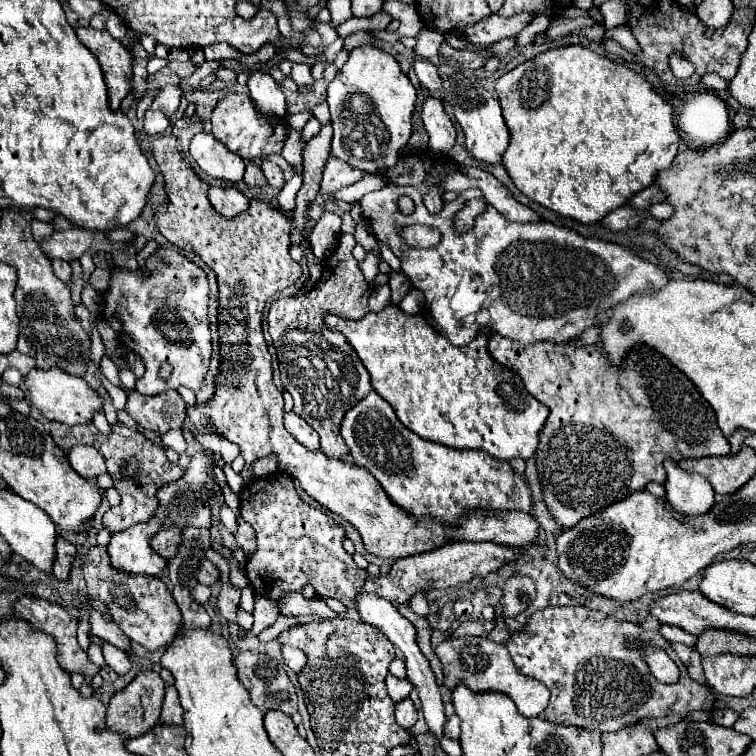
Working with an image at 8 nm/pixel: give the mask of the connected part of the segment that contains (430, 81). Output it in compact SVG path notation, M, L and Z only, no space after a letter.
M415 58L413 60L413 70L417 74L417 78L421 80L421 84L429 90L441 90L441 78L437 74L437 68L433 66L433 62L429 60L421 60L421 58Z

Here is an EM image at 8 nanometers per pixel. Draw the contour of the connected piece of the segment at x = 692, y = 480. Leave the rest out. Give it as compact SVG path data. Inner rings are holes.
M665 460L667 470L667 502L673 506L675 512L683 516L701 516L707 514L713 506L713 488L707 478L697 472L685 472L677 468L673 460Z

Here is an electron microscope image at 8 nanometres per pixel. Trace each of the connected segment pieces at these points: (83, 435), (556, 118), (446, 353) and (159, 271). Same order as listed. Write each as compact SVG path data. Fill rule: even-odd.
M51 422L51 436L53 436L55 444L61 450L69 450L75 444L91 444L109 462L109 476L113 478L113 486L121 494L121 504L115 506L115 508L111 508L103 516L103 528L109 530L111 534L127 530L129 524L149 522L149 518L157 512L157 506L159 506L159 502L157 502L157 490L163 484L169 484L169 482L173 482L173 480L177 480L177 478L183 476L179 464L171 464L165 458L163 448L155 446L151 440L147 440L139 432L129 430L123 424L115 424L113 426L113 434L111 436L103 436L95 428L95 424L65 426L65 424L59 424L59 422Z
M567 46L567 48L555 48L555 50L547 50L527 62L523 62L521 66L513 68L511 72L507 72L505 76L501 76L495 84L495 92L499 96L499 102L501 102L501 108L503 108L503 118L505 118L505 124L509 128L509 134L511 134L511 140L509 140L509 146L507 150L503 152L503 166L509 174L509 178L513 180L513 184L531 200L539 202L541 206L553 210L553 212L559 212L561 216L567 216L567 218L573 218L577 222L583 222L583 224L595 224L595 222L601 222L609 212L613 212L615 208L621 208L623 204L629 202L629 198L633 198L633 194L637 194L639 190L651 186L657 178L657 172L663 170L663 168L669 168L673 158L677 156L677 146L679 146L679 134L675 130L675 124L673 124L673 108L667 100L663 100L657 92L653 92L651 84L637 72L621 66L621 64L615 64L603 56L597 56L595 52L591 52L589 48L583 48L583 46Z
M393 304L377 314L369 312L361 320L343 320L339 316L327 314L325 324L347 338L347 342L355 348L361 362L369 370L373 390L393 406L403 426L407 426L417 436L451 448L485 450L497 460L529 460L535 454L539 432L545 426L549 408L525 392L517 374L503 368L489 356L485 334L479 334L467 346L453 346L447 338L437 334L421 314L405 314L399 306Z
M159 248L155 252L155 256L149 256L147 270L151 272L149 276L143 276L141 270L135 270L135 272L115 270L113 272L111 288L103 294L103 318L117 332L117 340L131 352L139 354L145 364L147 372L143 378L137 380L137 386L135 386L135 390L139 394L155 396L165 390L175 390L179 386L187 386L189 390L197 392L205 382L205 374L209 370L209 360L213 354L209 318L207 318L207 312L209 312L207 276L197 264L193 264L181 252L171 250L171 248ZM163 362L171 364L171 368L173 368L171 376L167 380L159 378L159 368Z

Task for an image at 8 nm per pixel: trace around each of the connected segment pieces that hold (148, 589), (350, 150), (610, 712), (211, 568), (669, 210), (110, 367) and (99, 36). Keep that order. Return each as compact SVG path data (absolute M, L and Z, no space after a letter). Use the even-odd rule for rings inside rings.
M91 548L87 560L83 562L83 572L87 580L87 590L91 598L103 600L109 610L113 622L137 644L141 644L145 650L163 650L173 640L177 630L181 628L181 610L173 602L173 596L169 588L159 578L149 576L133 576L123 574L119 570L113 570L109 566L109 554L107 548Z
M373 46L353 48L349 60L337 72L335 80L327 88L327 104L331 110L331 122L335 130L331 154L365 172L379 172L393 168L413 132L411 118L415 110L415 100L417 100L417 90L413 88L409 78L401 72L397 60L391 54L385 54Z
M551 606L531 614L525 628L509 636L505 648L521 674L535 678L549 688L551 700L545 708L545 718L555 724L581 726L605 734L617 732L643 718L711 710L715 706L711 692L689 678L687 668L659 632L643 630L637 624L621 622L583 606ZM627 638L637 638L663 648L679 666L679 682L657 682L651 676L649 666L641 660L641 654L627 646Z
M203 558L201 566L197 570L197 580L205 586L211 586L217 580L217 576L219 576L219 570L215 568L215 564L211 564L207 558Z
M661 202L661 204L651 206L649 212L651 212L651 216L657 218L657 220L667 220L667 218L673 216L673 206L669 206L667 202Z
M103 358L103 360L101 360L101 370L103 370L105 378L107 378L111 384L115 384L115 386L121 386L121 382L119 382L119 376L117 376L117 368L115 368L115 364L113 364L109 358Z
M77 26L75 34L95 54L103 70L105 84L107 84L109 106L111 110L119 110L121 100L129 94L127 78L133 74L131 54L107 30L95 30L91 26Z

